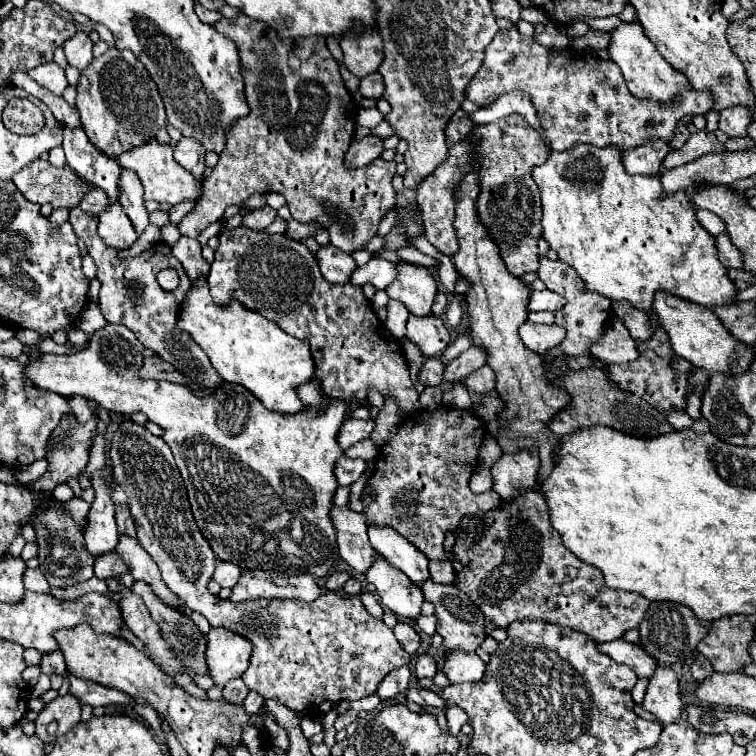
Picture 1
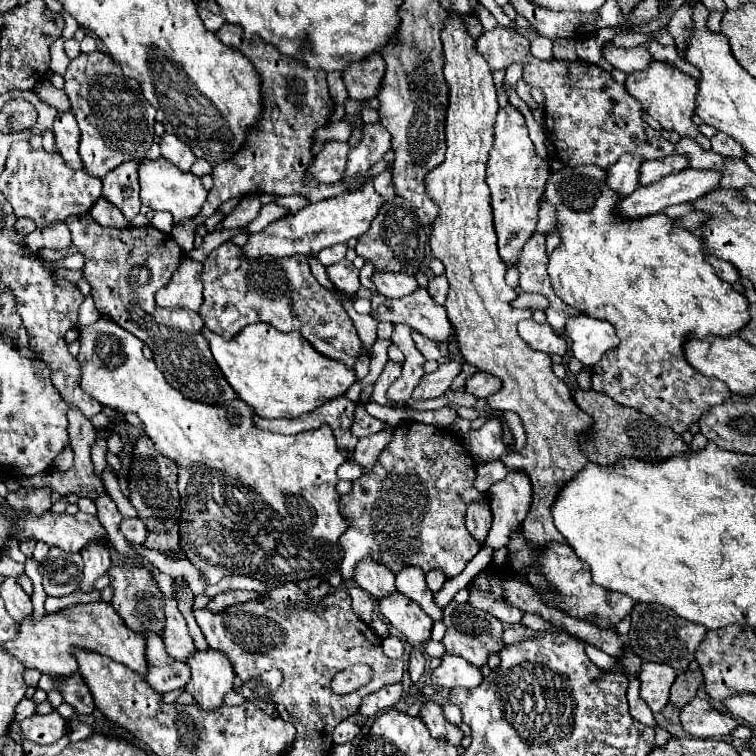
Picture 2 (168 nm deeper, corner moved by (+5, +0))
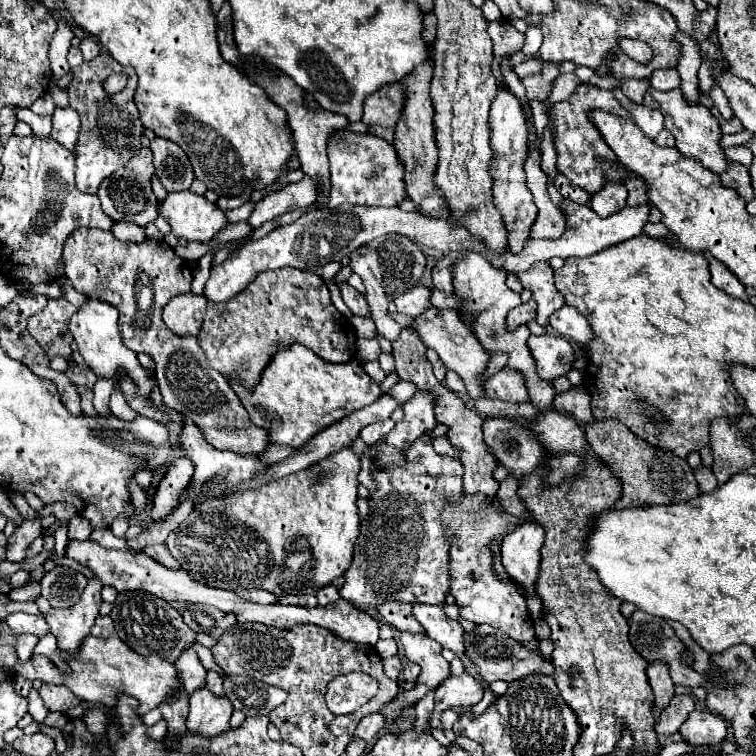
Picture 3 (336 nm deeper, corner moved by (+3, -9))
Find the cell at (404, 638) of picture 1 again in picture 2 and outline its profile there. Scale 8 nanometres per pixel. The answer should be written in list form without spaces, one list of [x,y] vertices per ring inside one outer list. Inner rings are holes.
[[[390,636],[390,638],[384,638],[382,640],[382,650],[388,658],[400,658],[402,652],[404,652],[404,644],[400,638],[396,636]]]

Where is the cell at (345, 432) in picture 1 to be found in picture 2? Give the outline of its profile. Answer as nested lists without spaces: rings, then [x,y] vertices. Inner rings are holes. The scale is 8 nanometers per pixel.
[[[360,400],[360,404],[356,406],[354,422],[352,422],[352,428],[350,428],[352,434],[358,436],[358,438],[376,434],[376,432],[380,432],[380,430],[384,428],[384,422],[382,422],[382,420],[374,418],[374,416],[370,416],[370,414],[366,412],[366,402],[368,402],[368,400]]]

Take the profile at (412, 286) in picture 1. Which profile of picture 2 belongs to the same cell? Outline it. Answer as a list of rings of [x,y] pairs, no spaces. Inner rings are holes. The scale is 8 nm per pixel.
[[[420,288],[414,294],[398,300],[386,300],[380,308],[372,310],[370,316],[376,322],[402,322],[422,336],[436,342],[452,342],[454,328],[446,316],[444,306],[436,304],[428,290]]]

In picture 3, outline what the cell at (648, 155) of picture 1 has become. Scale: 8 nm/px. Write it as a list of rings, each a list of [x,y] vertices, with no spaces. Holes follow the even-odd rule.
[[[606,183],[592,199],[590,199],[590,207],[600,215],[600,217],[608,217],[616,211],[620,211],[622,207],[626,207],[626,187],[616,187],[616,183]]]

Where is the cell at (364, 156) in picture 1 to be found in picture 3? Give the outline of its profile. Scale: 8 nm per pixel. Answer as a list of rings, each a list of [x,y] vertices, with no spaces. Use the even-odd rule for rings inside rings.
[[[304,175],[298,183],[290,183],[282,191],[268,193],[266,197],[262,197],[256,203],[248,223],[252,227],[260,227],[264,221],[270,221],[294,209],[304,209],[314,201],[316,201],[316,179],[308,179],[308,175]]]

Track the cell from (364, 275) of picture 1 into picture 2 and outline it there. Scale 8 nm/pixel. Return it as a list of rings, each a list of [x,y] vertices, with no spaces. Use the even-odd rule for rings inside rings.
[[[374,272],[372,280],[376,284],[376,290],[380,294],[384,294],[386,298],[404,298],[418,288],[416,278],[408,276],[408,274],[378,274],[378,272]]]

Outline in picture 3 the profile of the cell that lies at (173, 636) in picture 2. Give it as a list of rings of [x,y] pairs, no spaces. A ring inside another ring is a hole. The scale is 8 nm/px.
[[[188,647],[188,651],[184,651],[184,655],[180,655],[180,659],[174,665],[176,665],[176,671],[180,671],[180,683],[188,693],[192,693],[196,687],[204,685],[206,669],[202,667],[202,663],[200,663],[198,655],[192,651],[192,647]]]

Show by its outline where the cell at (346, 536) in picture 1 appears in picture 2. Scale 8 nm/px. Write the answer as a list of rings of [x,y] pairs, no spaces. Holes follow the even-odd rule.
[[[362,562],[362,566],[358,566],[358,574],[354,574],[354,580],[376,600],[382,600],[384,596],[396,592],[394,574],[390,574],[386,566],[374,566],[374,562]]]

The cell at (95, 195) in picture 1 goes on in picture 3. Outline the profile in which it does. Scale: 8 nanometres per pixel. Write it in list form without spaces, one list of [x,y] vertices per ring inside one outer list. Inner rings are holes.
[[[116,223],[112,225],[112,235],[116,235],[116,239],[120,241],[128,241],[128,243],[140,243],[146,239],[144,227],[138,227],[136,223]]]

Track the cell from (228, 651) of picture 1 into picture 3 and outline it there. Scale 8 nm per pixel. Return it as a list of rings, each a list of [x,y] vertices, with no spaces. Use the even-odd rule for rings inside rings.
[[[206,685],[200,691],[190,695],[190,713],[186,719],[186,727],[200,735],[218,735],[230,729],[230,715],[234,707],[228,697],[214,695]]]

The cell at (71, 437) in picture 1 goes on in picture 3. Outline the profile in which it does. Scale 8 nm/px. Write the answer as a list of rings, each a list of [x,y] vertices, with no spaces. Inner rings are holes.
[[[36,517],[36,519],[24,519],[24,523],[12,533],[12,537],[8,539],[8,551],[6,551],[6,557],[8,561],[24,561],[26,557],[26,547],[42,535],[42,519]]]

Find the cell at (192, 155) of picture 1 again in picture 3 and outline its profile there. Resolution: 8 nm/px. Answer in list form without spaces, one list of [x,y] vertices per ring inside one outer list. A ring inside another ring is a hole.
[[[156,137],[150,143],[154,153],[156,175],[160,177],[166,191],[184,191],[194,181],[194,171],[188,161],[188,155],[172,141]]]

